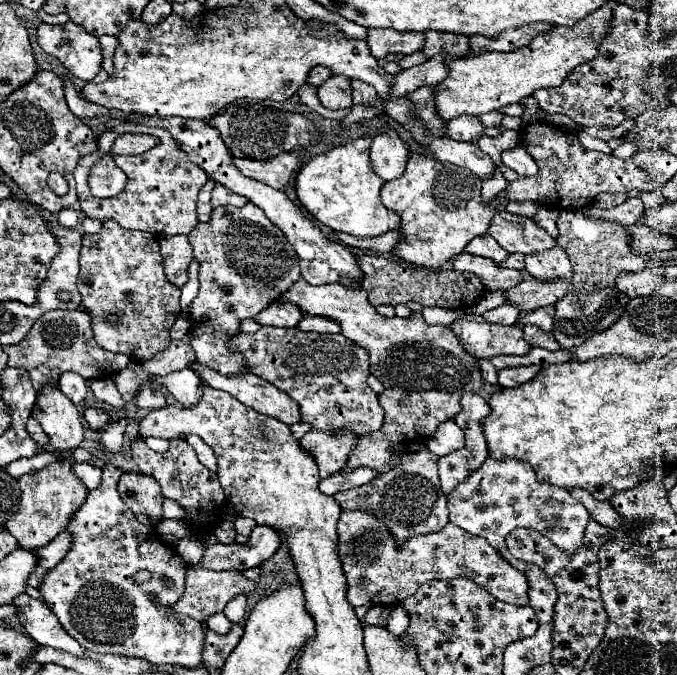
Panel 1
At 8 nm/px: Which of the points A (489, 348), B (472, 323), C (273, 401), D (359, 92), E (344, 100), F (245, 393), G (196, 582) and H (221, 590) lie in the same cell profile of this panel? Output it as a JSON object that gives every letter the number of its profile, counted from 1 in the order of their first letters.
{"A":1,"B":1,"C":2,"D":3,"E":4,"F":2,"G":5,"H":5}

